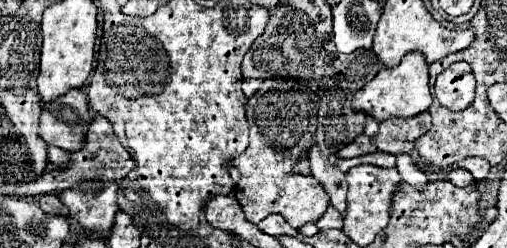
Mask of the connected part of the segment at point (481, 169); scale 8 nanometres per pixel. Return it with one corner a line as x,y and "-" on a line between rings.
467,157
465,160
450,166
450,169
453,170
453,168
456,167
461,167
467,169
467,171
471,171
473,177
475,177
475,181
485,179
487,173
489,173
489,169
491,169
491,165
481,157

